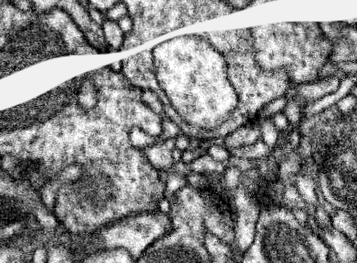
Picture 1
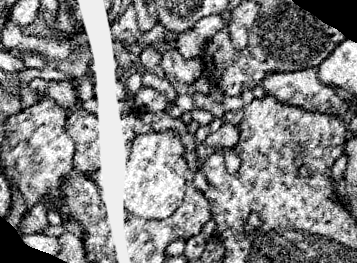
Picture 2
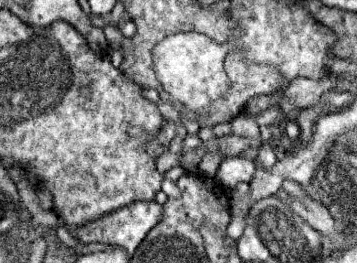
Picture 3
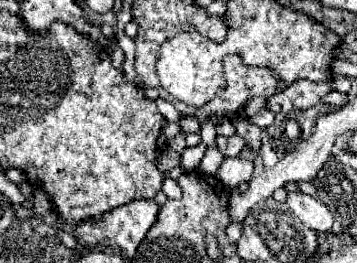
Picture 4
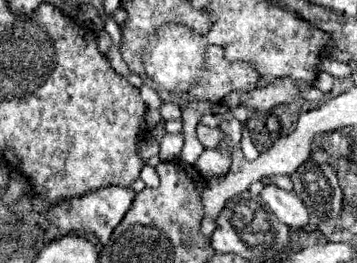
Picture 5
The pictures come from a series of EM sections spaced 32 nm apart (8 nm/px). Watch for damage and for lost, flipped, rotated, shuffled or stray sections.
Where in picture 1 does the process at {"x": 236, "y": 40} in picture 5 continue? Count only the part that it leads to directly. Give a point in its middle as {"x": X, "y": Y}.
{"x": 286, "y": 37}

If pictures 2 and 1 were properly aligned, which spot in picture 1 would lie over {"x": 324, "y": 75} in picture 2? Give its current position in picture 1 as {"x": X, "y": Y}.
{"x": 123, "y": 258}

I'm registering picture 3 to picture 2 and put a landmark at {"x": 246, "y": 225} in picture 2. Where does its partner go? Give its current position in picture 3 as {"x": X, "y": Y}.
{"x": 88, "y": 82}

